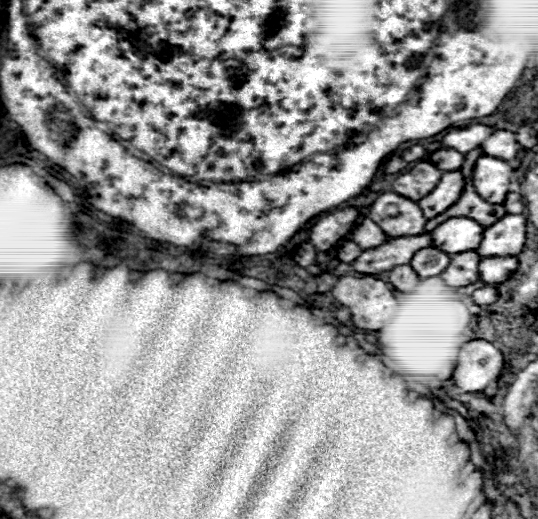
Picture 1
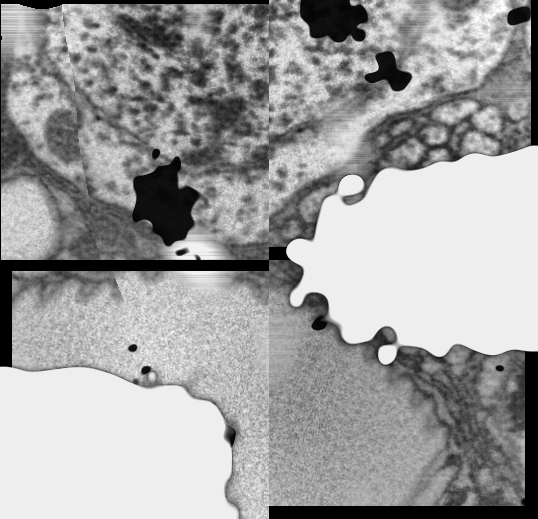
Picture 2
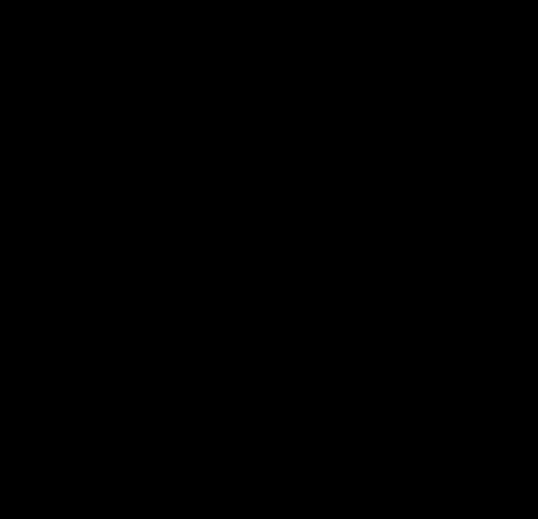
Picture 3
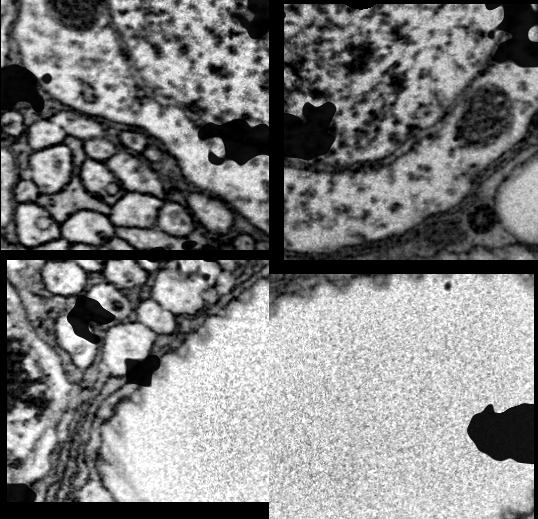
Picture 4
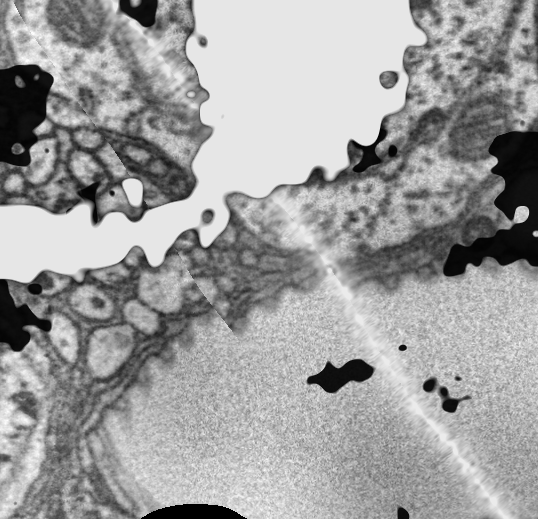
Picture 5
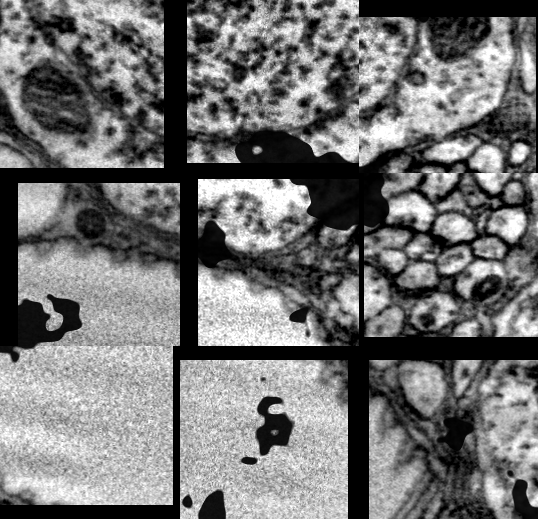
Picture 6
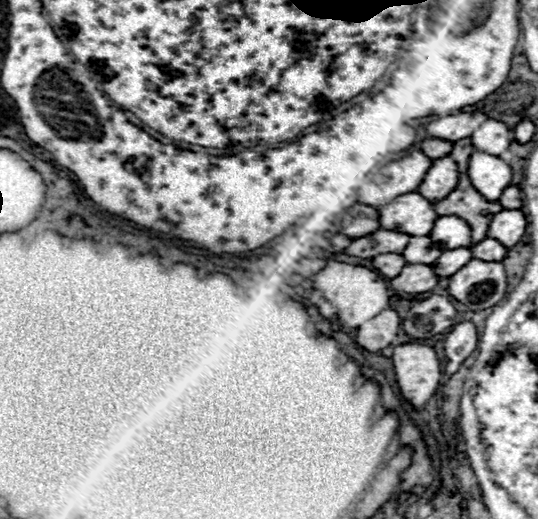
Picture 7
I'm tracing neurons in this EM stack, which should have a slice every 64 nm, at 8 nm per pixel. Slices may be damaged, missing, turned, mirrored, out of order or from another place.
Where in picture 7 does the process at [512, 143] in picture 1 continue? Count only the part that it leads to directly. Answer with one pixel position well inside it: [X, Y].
[494, 138]

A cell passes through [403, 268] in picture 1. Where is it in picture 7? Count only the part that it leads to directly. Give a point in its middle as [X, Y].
[390, 265]

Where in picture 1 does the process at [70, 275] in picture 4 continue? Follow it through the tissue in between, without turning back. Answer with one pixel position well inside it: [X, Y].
[486, 296]

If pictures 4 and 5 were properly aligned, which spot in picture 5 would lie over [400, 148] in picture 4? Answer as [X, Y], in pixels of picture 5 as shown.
[398, 163]

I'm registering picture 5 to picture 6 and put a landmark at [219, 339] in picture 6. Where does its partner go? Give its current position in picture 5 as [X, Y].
[339, 338]

